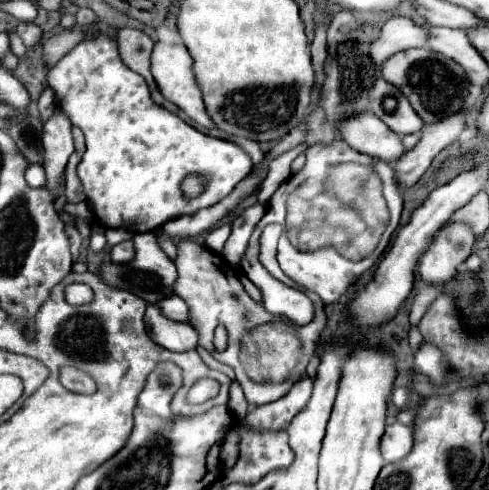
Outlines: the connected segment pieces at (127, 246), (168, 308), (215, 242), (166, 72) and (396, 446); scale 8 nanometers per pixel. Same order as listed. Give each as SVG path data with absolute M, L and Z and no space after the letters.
M123 241L111 249L111 259L115 263L127 263L127 259L131 259L131 255L135 255L133 241Z
M169 295L167 299L159 299L159 303L155 303L155 305L169 319L173 319L173 321L187 321L187 305L177 295Z
M223 223L223 225L215 227L215 229L211 229L209 235L205 237L205 245L207 245L211 251L221 253L221 251L223 251L223 245L225 245L225 241L227 241L227 237L229 237L229 231L231 231L231 225L229 225L229 223Z
M155 43L153 53L151 53L151 75L161 91L161 95L175 103L187 117L197 121L203 127L211 127L211 119L207 119L207 113L203 111L203 99L201 91L195 83L195 77L191 75L191 57L187 55L187 49L183 45L165 45L165 43Z
M401 423L387 425L385 433L381 437L379 449L387 463L403 459L407 455L407 451L411 451L411 427L401 425Z

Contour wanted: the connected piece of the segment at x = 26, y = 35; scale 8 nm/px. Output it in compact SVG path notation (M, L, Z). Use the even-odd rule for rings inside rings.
M20 23L15 29L16 34L23 39L25 47L33 47L41 39L41 29L32 23Z

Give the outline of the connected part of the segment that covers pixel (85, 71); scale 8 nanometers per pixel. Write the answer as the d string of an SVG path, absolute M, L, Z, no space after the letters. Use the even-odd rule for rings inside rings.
M97 33L93 39L85 39L75 45L47 75L47 83L55 93L57 107L85 133L87 151L77 165L77 175L85 187L87 201L97 221L107 229L119 229L123 225L129 233L149 233L159 229L169 219L181 217L181 213L193 215L199 209L211 207L227 197L233 187L247 177L253 163L251 157L235 143L215 139L189 127L183 119L155 105L149 95L149 87L141 75L135 75L121 59L117 43L109 33ZM187 175L199 175L205 179L205 191L195 199L187 199L181 185Z

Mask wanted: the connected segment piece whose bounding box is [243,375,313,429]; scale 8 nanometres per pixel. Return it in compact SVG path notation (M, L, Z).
M301 375L285 397L251 409L243 421L255 429L285 429L291 423L291 419L299 413L299 409L305 407L307 399L311 397L311 389L311 377Z

